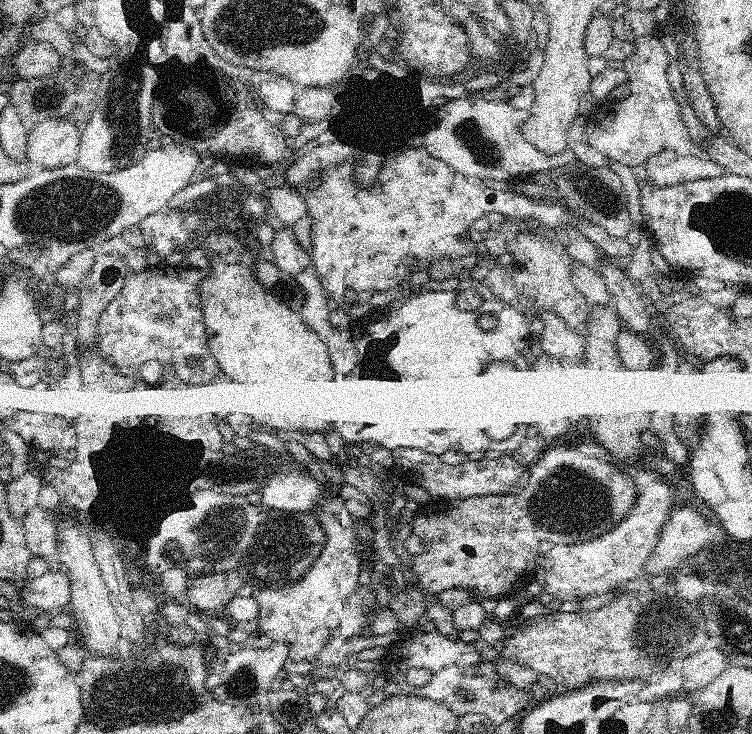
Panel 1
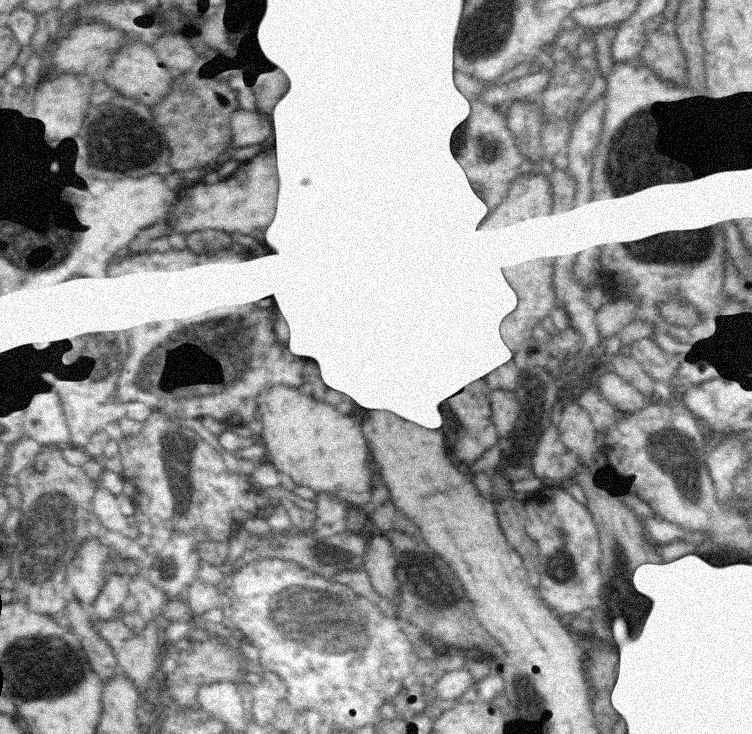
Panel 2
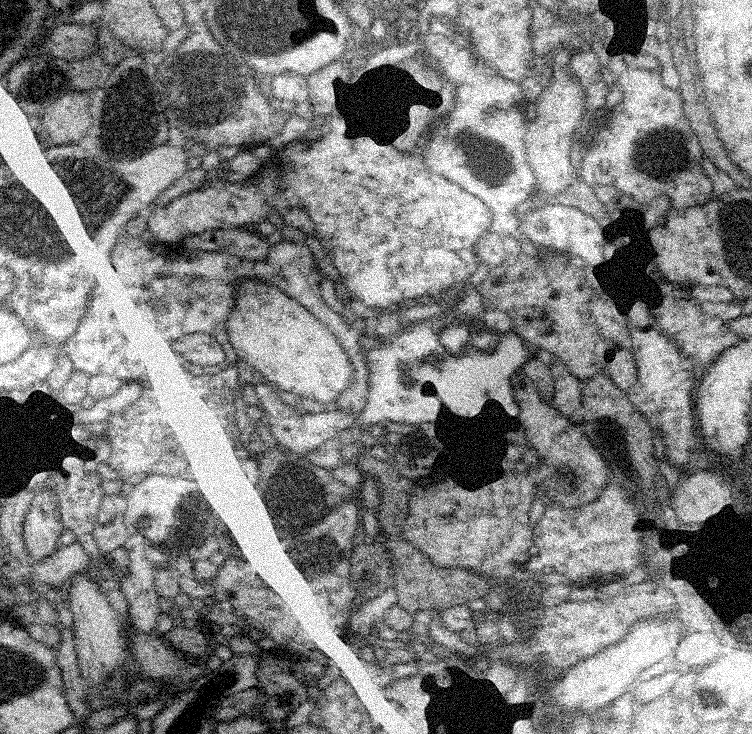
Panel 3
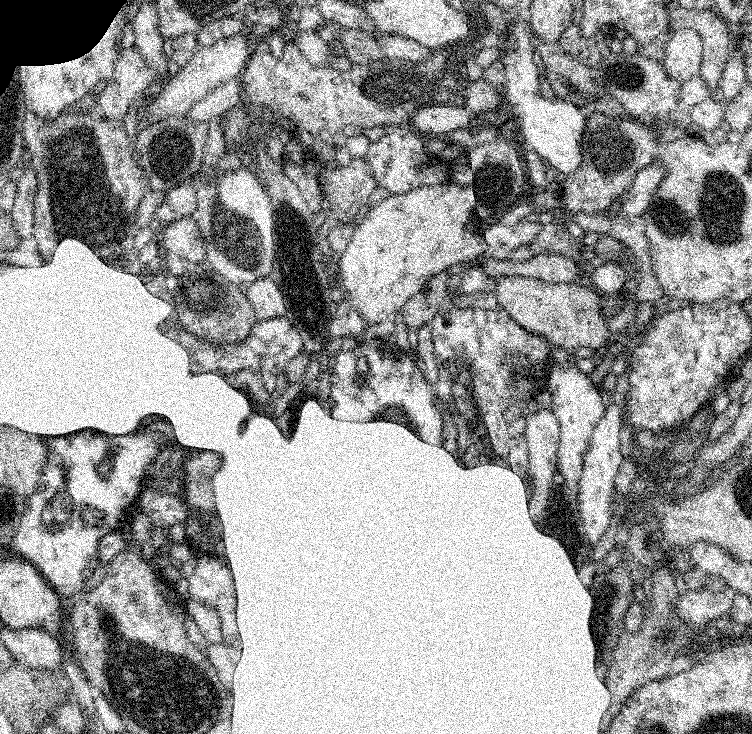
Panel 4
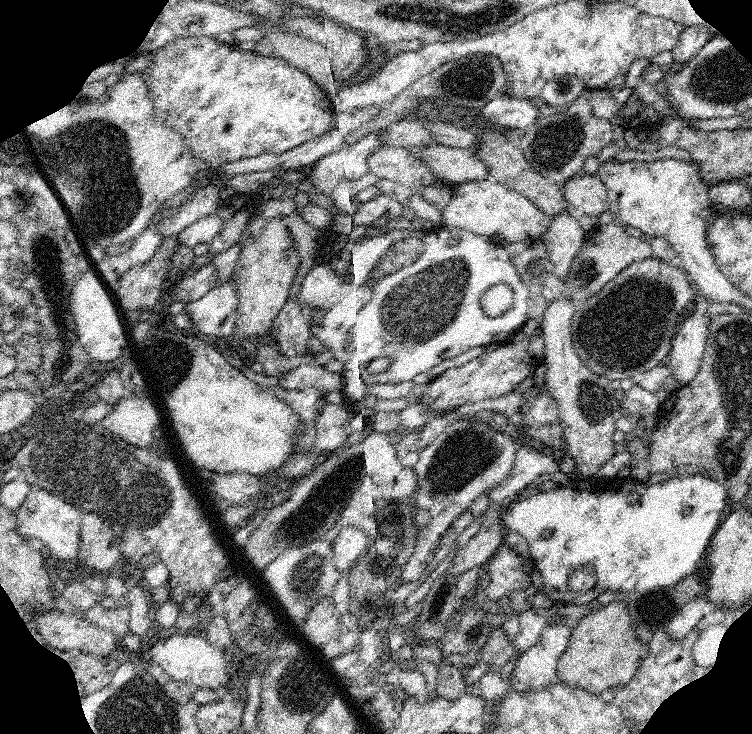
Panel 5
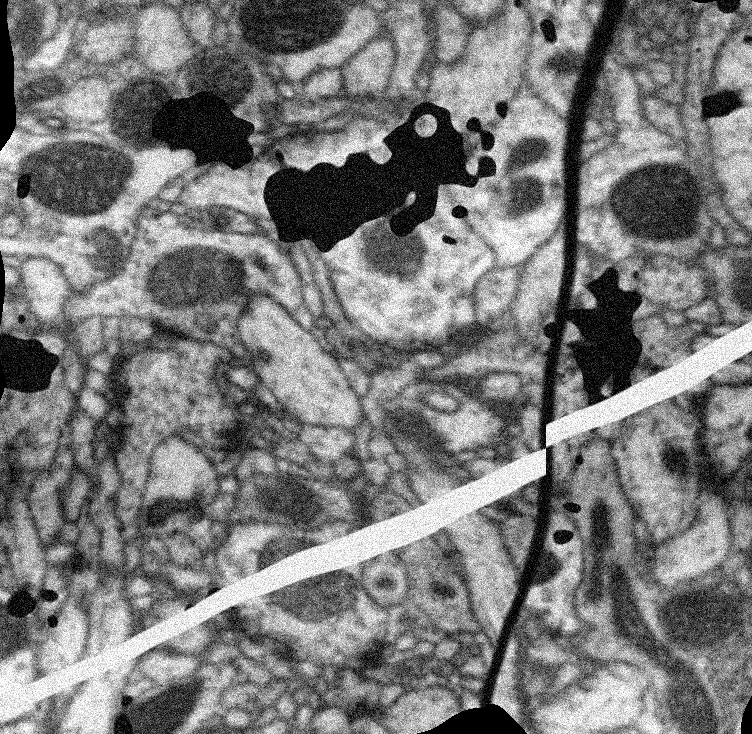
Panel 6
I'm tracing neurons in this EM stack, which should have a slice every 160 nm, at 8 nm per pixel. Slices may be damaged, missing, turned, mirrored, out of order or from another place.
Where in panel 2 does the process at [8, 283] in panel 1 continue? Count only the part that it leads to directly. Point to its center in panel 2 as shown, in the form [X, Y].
[45, 423]

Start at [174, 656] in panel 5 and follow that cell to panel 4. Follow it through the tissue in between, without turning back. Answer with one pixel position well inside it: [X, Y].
[226, 60]

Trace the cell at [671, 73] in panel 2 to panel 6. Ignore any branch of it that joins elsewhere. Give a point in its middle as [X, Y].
[663, 114]

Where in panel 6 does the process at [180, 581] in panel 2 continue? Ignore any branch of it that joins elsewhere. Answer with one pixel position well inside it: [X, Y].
[182, 480]

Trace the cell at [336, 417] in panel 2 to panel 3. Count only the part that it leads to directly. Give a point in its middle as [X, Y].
[294, 352]

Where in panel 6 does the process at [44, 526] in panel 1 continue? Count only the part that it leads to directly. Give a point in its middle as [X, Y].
[46, 490]

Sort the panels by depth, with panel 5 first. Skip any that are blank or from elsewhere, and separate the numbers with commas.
5, 4, 1, 3, 6, 2

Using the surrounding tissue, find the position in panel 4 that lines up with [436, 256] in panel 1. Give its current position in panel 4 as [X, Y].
[466, 422]

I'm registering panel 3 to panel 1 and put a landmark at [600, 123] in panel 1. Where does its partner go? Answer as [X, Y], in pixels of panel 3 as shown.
[602, 135]

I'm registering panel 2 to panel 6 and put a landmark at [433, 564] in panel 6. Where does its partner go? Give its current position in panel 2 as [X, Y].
[432, 565]

